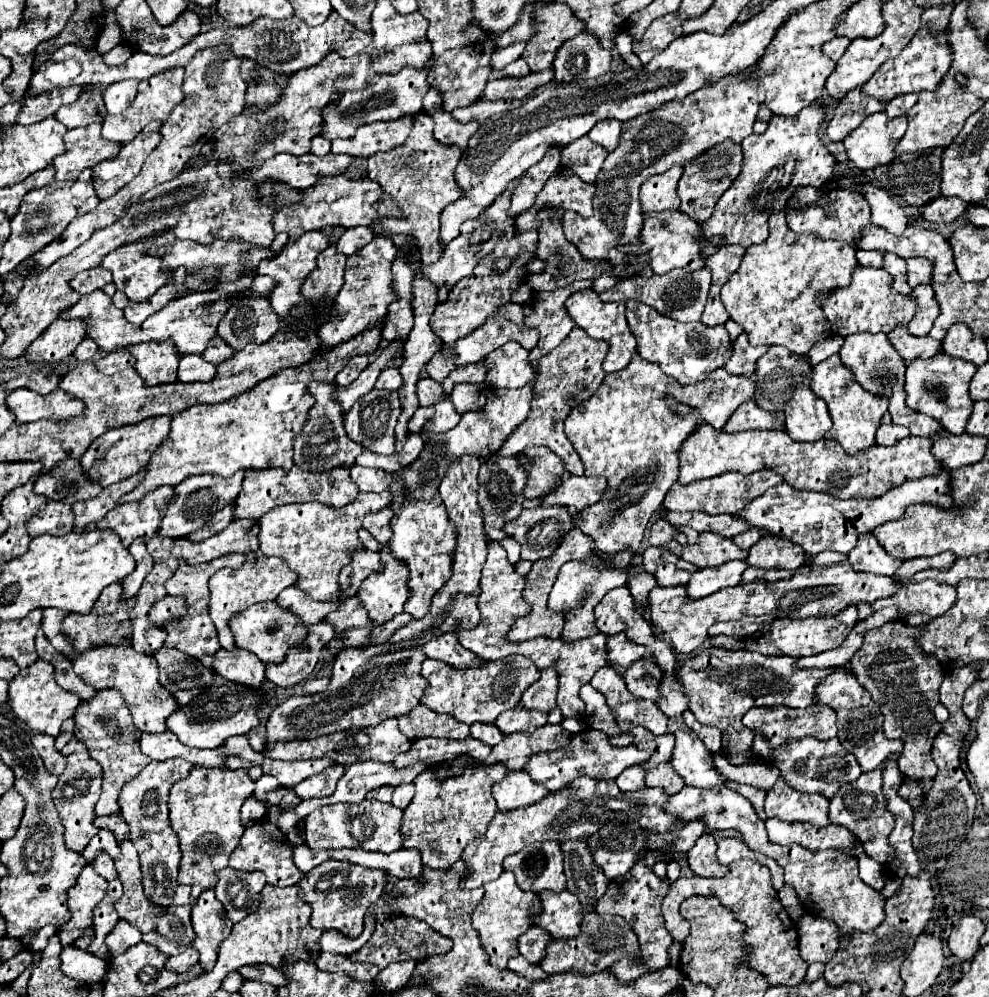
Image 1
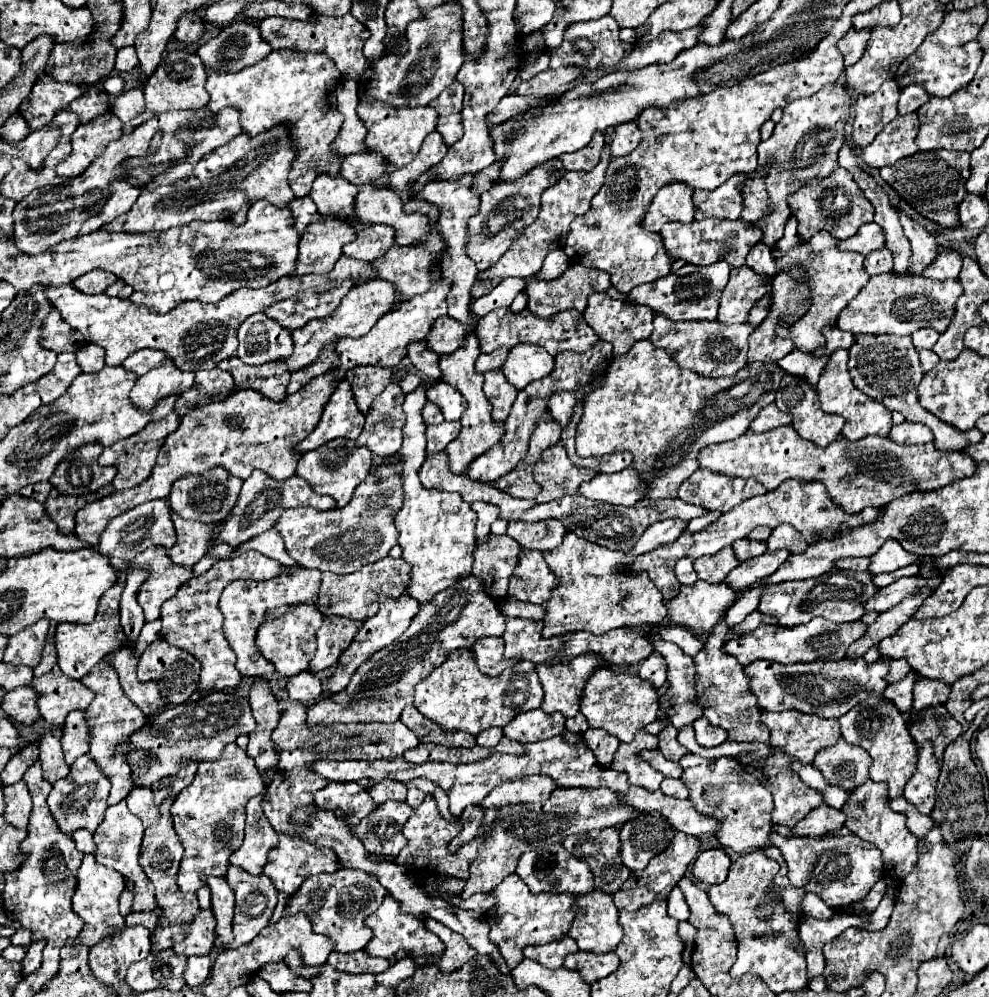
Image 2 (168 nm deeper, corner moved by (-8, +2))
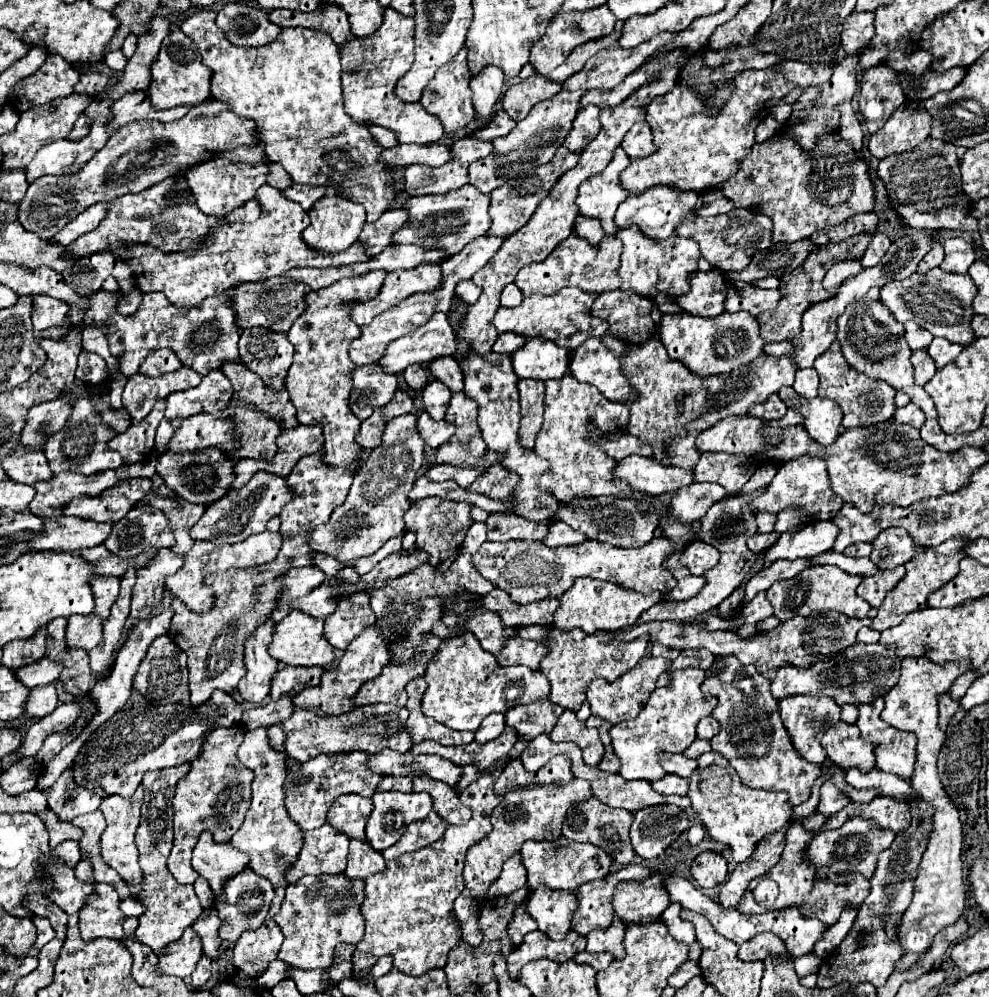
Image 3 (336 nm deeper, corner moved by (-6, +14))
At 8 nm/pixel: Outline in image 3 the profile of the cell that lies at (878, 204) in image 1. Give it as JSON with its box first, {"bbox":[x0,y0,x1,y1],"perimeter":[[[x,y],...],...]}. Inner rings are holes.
{"bbox":[917,243,943,273],"perimeter":[[[933,243],[931,249],[929,249],[929,253],[927,253],[927,255],[921,259],[921,263],[917,265],[917,271],[919,271],[919,273],[925,273],[925,271],[941,265],[941,261],[943,261],[943,245],[941,245],[941,243]]]}

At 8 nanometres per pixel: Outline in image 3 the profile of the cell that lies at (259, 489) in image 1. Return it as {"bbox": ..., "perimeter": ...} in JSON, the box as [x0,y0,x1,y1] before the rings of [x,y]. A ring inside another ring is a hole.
{"bbox":[191,471,295,543],"perimeter":[[[257,471],[247,485],[241,489],[231,489],[221,501],[215,501],[213,505],[207,505],[203,517],[193,525],[191,537],[203,539],[203,541],[217,541],[217,543],[237,543],[249,537],[251,533],[265,531],[265,525],[271,517],[279,515],[281,509],[295,497],[295,493],[289,489],[285,477],[273,475],[267,471]]]}

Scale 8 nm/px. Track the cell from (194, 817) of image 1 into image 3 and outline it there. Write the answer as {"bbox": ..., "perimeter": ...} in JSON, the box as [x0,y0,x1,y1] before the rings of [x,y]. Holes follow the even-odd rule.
{"bbox":[167,725,253,883],"perimeter":[[[243,725],[219,727],[209,731],[205,737],[205,745],[201,757],[193,759],[189,773],[177,783],[173,797],[173,829],[175,841],[171,855],[167,859],[167,867],[179,883],[195,883],[199,873],[191,867],[191,853],[199,835],[209,831],[215,843],[227,843],[235,831],[241,827],[245,811],[251,801],[251,781],[253,771],[243,767],[237,761],[237,749],[243,741]]]}

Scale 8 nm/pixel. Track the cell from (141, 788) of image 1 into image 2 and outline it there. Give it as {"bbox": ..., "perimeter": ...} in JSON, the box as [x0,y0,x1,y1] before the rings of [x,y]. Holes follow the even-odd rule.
{"bbox":[127,763,201,953],"perimeter":[[[191,763],[191,765],[183,767],[183,773],[179,773],[179,777],[163,777],[155,785],[135,787],[127,795],[129,811],[133,815],[137,815],[145,825],[145,837],[143,837],[143,845],[141,845],[139,863],[141,863],[145,875],[153,881],[157,905],[163,909],[163,913],[159,917],[159,925],[155,927],[155,933],[151,935],[151,943],[153,943],[151,951],[153,953],[159,953],[163,949],[171,949],[173,945],[183,941],[183,937],[187,935],[185,927],[193,923],[195,913],[199,913],[199,909],[201,909],[199,903],[197,903],[197,895],[179,891],[179,887],[175,883],[179,863],[181,863],[181,857],[183,857],[183,847],[181,847],[181,843],[177,839],[177,833],[173,829],[173,821],[171,821],[171,813],[169,813],[177,793],[181,793],[195,779],[195,771],[197,771],[197,765]]]}

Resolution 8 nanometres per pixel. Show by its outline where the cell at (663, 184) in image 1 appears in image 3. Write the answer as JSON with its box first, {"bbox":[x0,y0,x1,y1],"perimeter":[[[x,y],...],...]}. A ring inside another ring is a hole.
{"bbox":[615,185,697,239],"perimeter":[[[655,185],[655,187],[645,189],[641,195],[627,197],[625,203],[621,203],[617,213],[615,213],[617,227],[639,225],[645,235],[657,237],[657,239],[667,239],[667,237],[675,235],[675,225],[685,221],[689,215],[695,215],[697,193],[695,191],[679,191],[679,189],[673,189],[673,187]]]}

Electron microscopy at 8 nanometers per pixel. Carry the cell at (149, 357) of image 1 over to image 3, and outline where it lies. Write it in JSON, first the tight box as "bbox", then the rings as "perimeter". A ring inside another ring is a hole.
{"bbox":[123,367,201,421],"perimeter":[[[181,367],[173,373],[149,377],[143,373],[135,373],[127,377],[127,385],[123,391],[123,405],[133,413],[133,421],[141,421],[159,399],[165,399],[173,391],[191,389],[201,383],[201,375],[189,367]]]}

